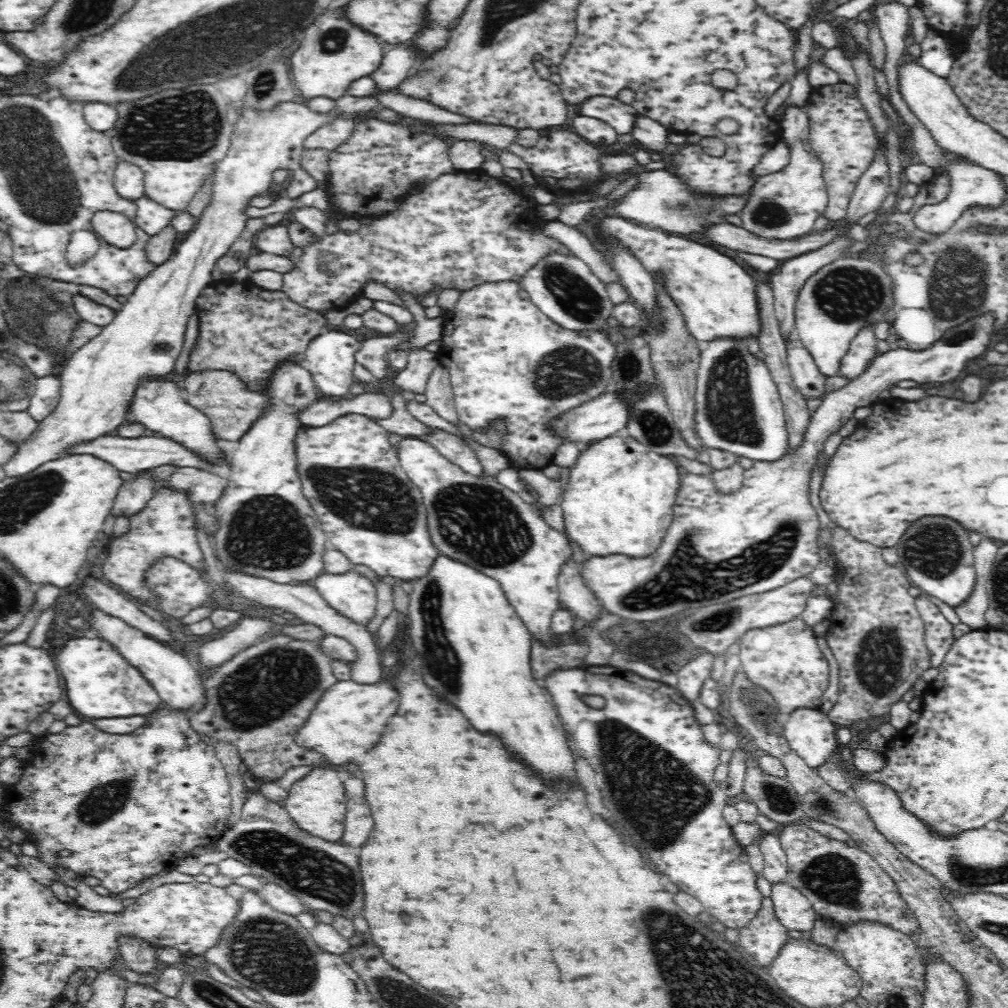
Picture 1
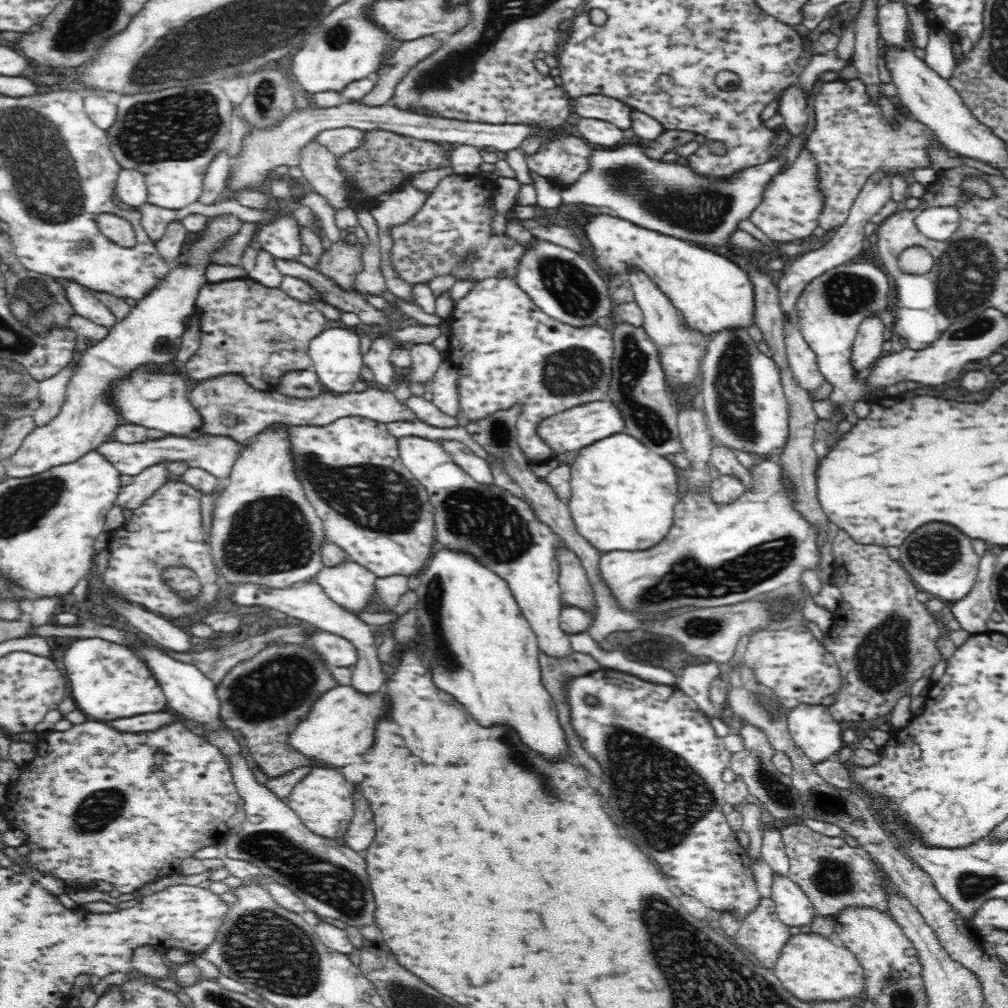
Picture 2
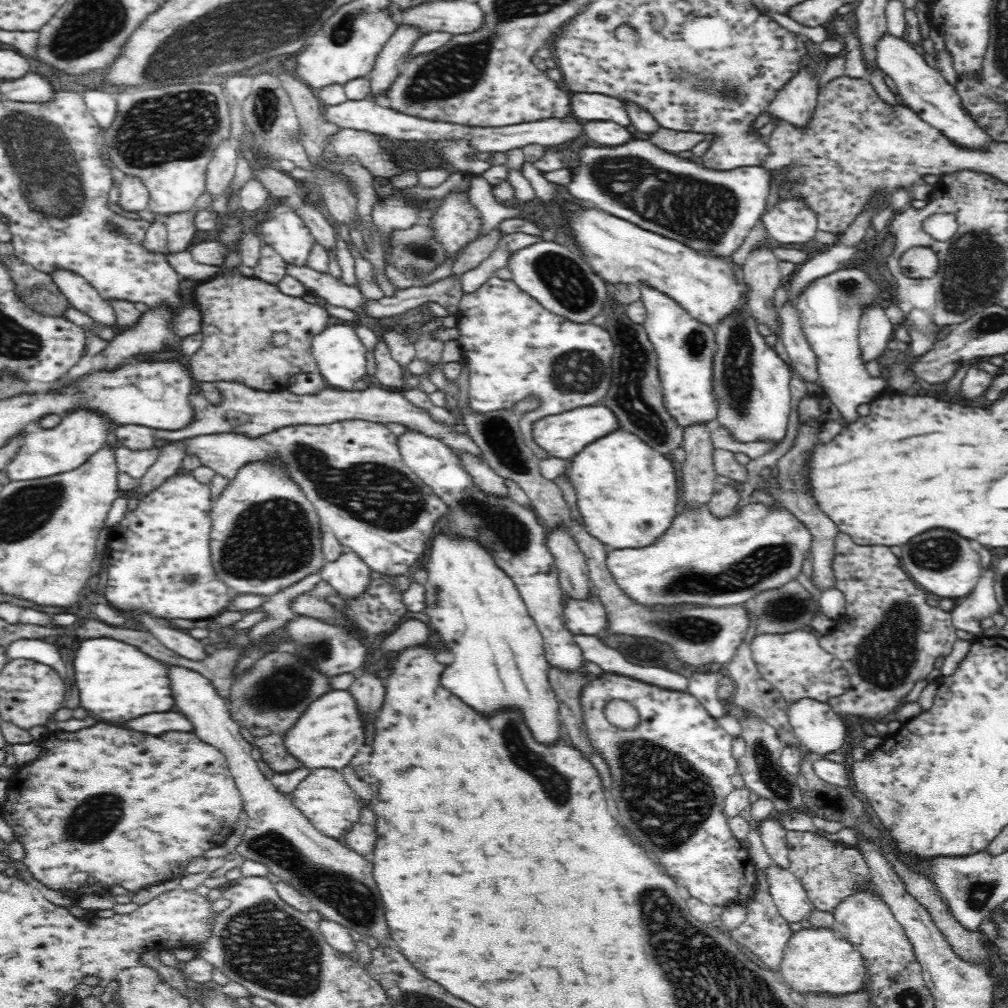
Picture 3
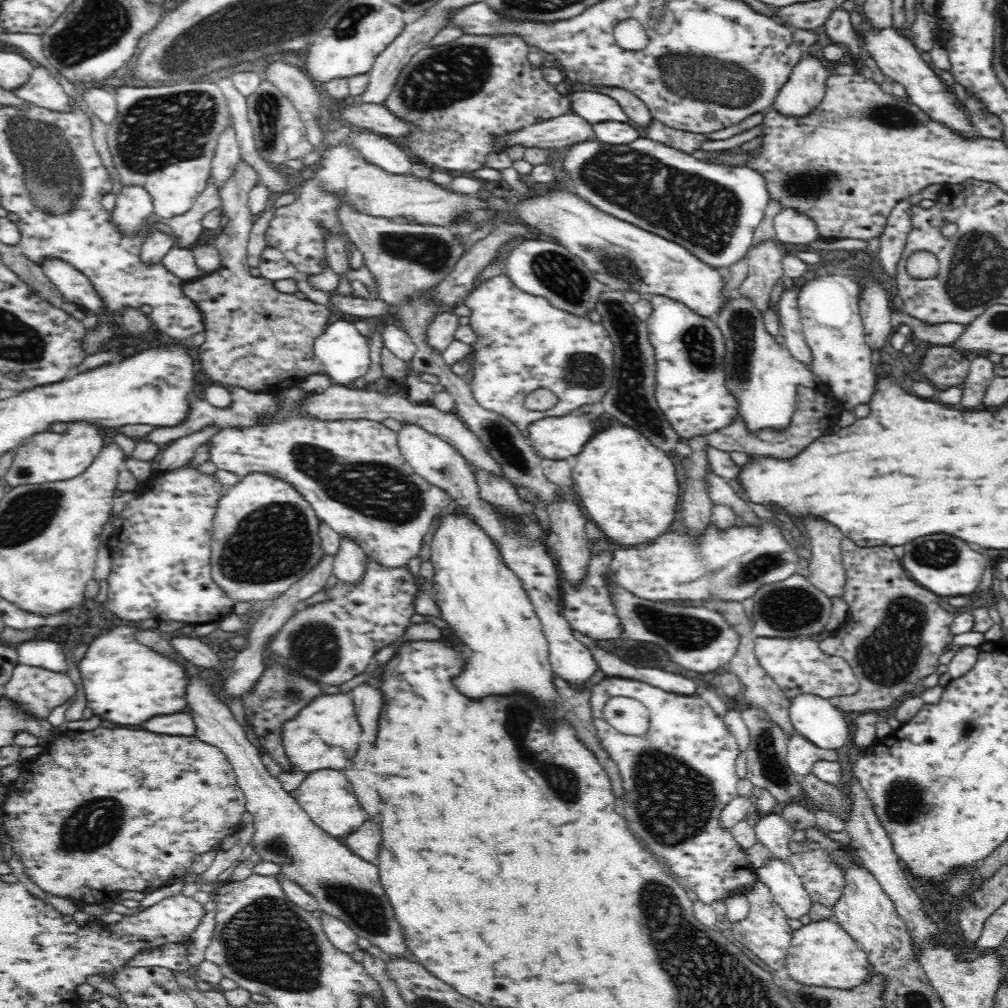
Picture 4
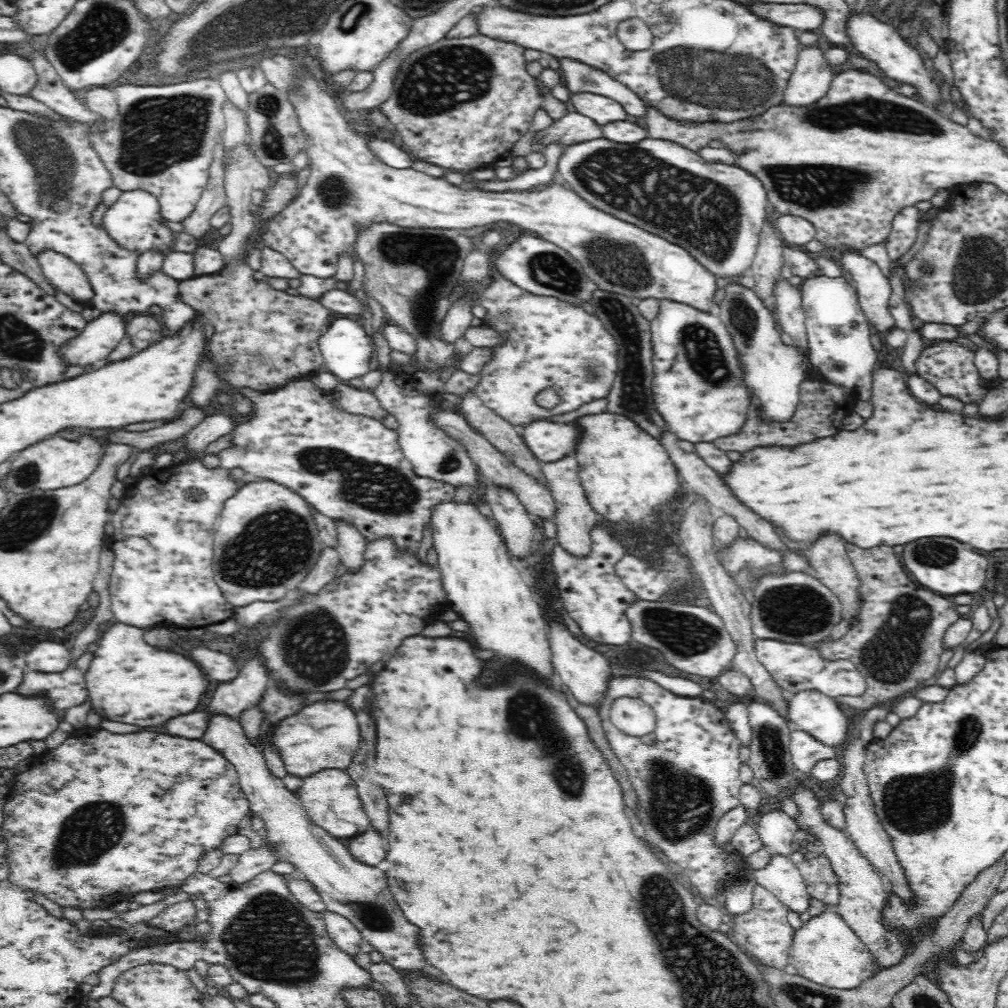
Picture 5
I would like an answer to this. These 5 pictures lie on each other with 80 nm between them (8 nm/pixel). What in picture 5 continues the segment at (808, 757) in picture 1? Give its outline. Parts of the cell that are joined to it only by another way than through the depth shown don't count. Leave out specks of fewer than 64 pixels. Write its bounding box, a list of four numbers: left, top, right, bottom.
[789,690,848,747]

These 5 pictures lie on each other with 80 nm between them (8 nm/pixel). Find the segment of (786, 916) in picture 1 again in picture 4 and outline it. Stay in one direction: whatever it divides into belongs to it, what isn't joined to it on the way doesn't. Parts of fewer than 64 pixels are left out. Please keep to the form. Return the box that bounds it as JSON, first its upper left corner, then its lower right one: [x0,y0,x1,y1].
[756,859,813,920]

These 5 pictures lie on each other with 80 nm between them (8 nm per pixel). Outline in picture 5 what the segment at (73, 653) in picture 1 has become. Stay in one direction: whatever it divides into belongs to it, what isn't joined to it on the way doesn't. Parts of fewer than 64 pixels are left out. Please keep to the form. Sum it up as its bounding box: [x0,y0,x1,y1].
[83,621,206,726]

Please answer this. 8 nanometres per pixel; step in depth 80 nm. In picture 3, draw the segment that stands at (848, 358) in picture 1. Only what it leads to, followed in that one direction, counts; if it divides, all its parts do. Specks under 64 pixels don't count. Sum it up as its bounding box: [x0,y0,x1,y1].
[858,305,896,363]

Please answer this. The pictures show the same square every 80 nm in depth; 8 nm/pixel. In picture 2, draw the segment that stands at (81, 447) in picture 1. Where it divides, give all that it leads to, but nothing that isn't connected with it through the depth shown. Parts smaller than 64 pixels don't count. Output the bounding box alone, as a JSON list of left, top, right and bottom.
[93,434,241,481]

